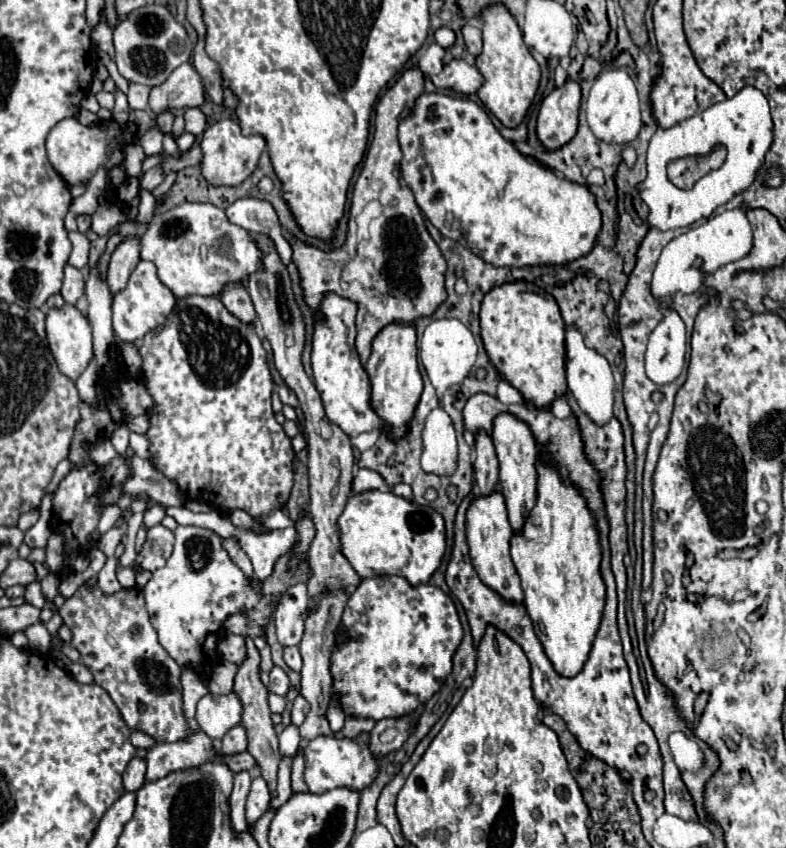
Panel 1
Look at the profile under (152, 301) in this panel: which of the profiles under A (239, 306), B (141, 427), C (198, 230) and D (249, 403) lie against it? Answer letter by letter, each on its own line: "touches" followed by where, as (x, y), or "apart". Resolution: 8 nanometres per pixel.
A: apart
B: apart
C: touches (160, 278)
D: touches (164, 322)

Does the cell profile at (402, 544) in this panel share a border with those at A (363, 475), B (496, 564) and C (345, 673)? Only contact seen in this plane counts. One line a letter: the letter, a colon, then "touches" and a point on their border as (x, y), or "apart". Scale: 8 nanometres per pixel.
A: touches (367, 491)
B: apart
C: touches (397, 575)

